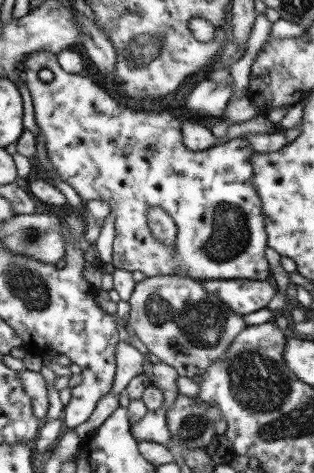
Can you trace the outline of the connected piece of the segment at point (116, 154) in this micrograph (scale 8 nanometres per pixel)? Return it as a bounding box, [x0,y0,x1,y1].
[22,50,269,280]

